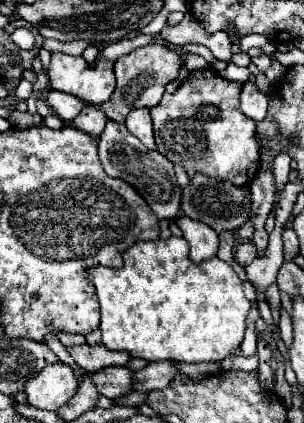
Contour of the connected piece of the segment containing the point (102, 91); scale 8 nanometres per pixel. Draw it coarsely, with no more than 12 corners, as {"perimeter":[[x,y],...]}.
{"perimeter":[[152,34],[120,40],[94,62],[54,52],[50,88],[86,104],[106,102],[116,86],[114,62]]}

